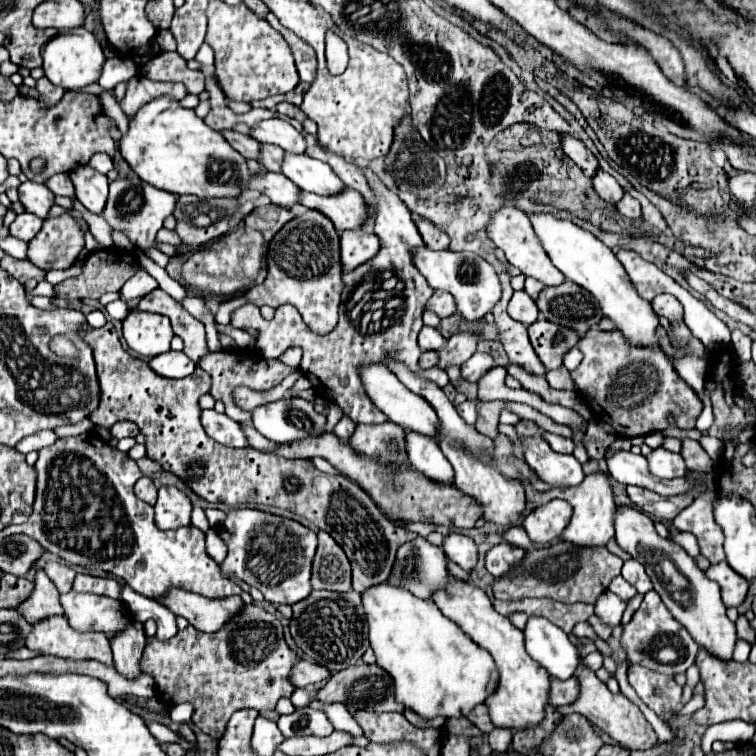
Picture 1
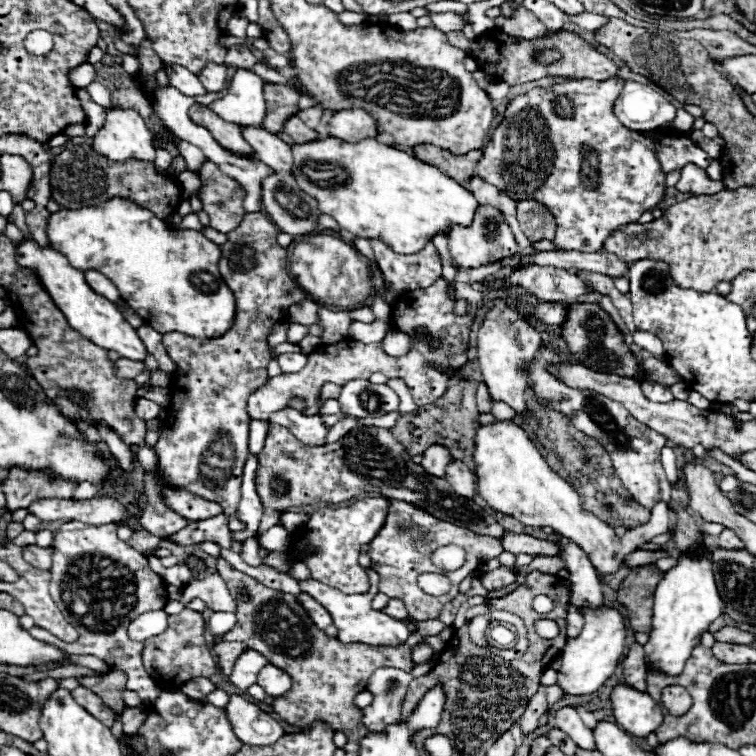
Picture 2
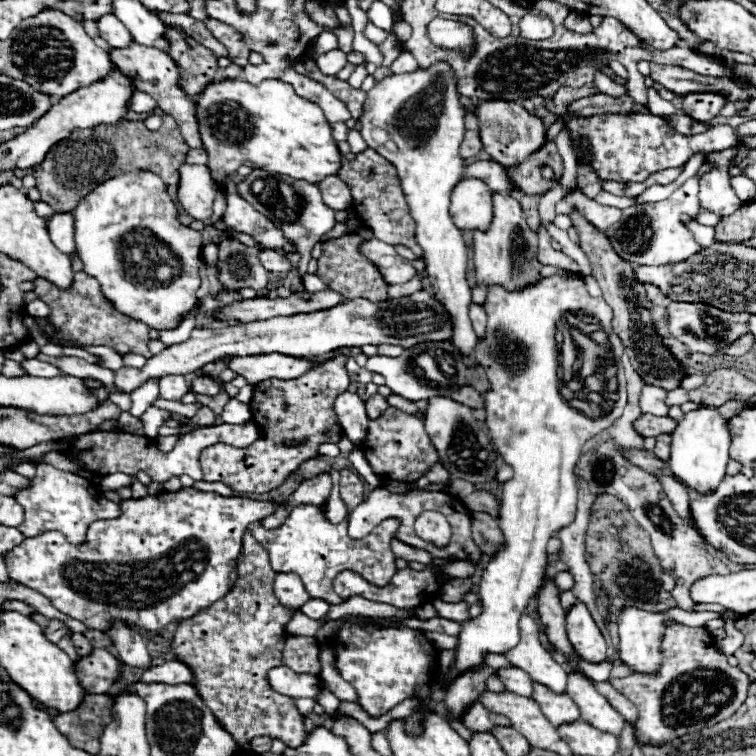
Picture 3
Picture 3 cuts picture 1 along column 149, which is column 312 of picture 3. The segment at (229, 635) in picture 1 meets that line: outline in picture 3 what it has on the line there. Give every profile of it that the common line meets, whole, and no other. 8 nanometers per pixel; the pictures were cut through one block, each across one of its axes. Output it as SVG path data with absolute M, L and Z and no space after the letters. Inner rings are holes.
M288 636L284 646L284 666L290 666L294 672L318 674L318 644L310 636Z

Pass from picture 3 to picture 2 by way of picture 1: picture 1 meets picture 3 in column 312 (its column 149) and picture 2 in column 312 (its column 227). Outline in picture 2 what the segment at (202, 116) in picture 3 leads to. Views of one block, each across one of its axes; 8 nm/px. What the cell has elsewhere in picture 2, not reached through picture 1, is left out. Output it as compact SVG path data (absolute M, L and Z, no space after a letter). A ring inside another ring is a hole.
M320 138L310 144L292 144L290 146L294 156L294 172L292 176L298 180L298 186L318 200L318 208L332 216L342 230L352 232L354 236L362 238L378 238L386 240L386 244L400 254L416 254L424 248L426 242L432 240L436 230L450 230L452 224L464 224L468 226L472 222L474 210L478 206L476 198L462 188L456 180L444 176L438 168L432 168L426 162L420 162L418 158L396 150L392 146L380 144L376 138L366 138L362 142L350 144L338 138ZM328 166L338 166L346 172L344 182L336 186L326 184L326 170Z

